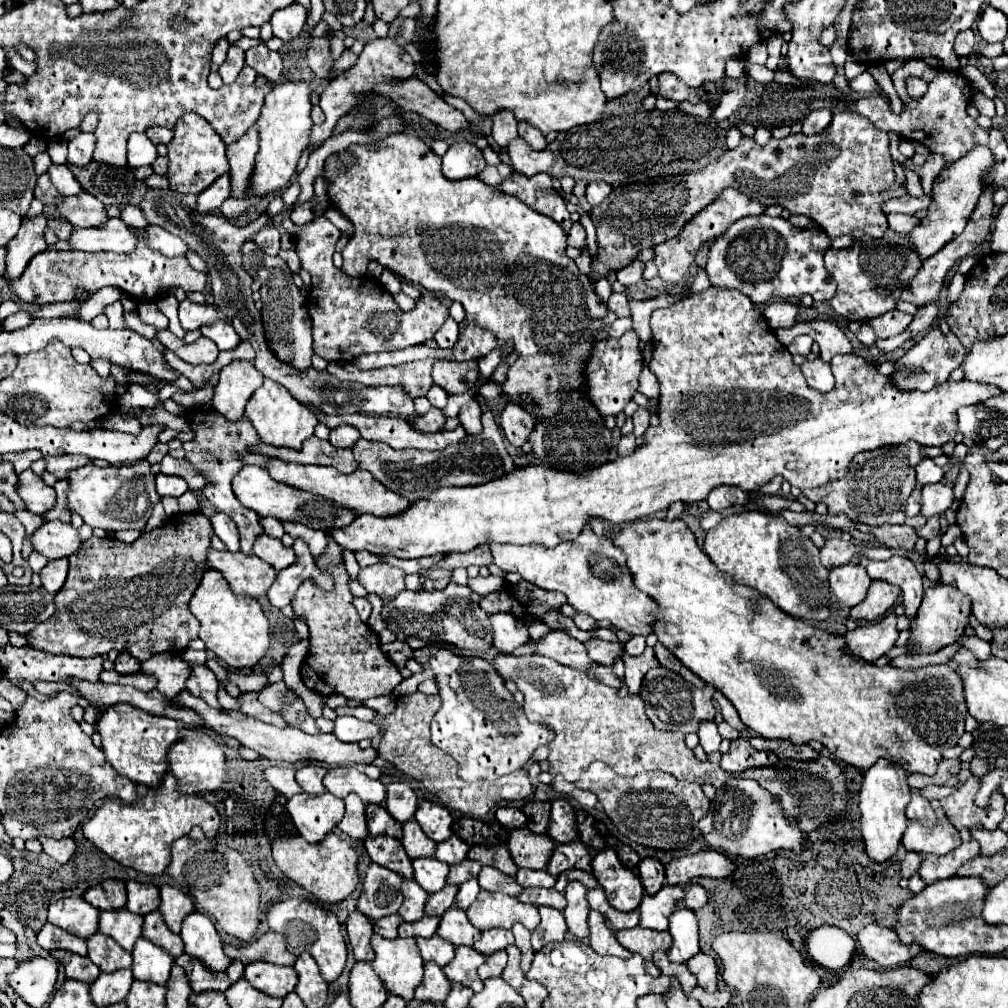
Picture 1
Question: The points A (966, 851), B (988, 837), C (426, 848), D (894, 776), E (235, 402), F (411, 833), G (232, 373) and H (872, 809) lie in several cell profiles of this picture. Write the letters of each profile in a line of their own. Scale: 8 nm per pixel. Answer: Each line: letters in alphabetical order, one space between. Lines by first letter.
A
B
C F
D H
E G

